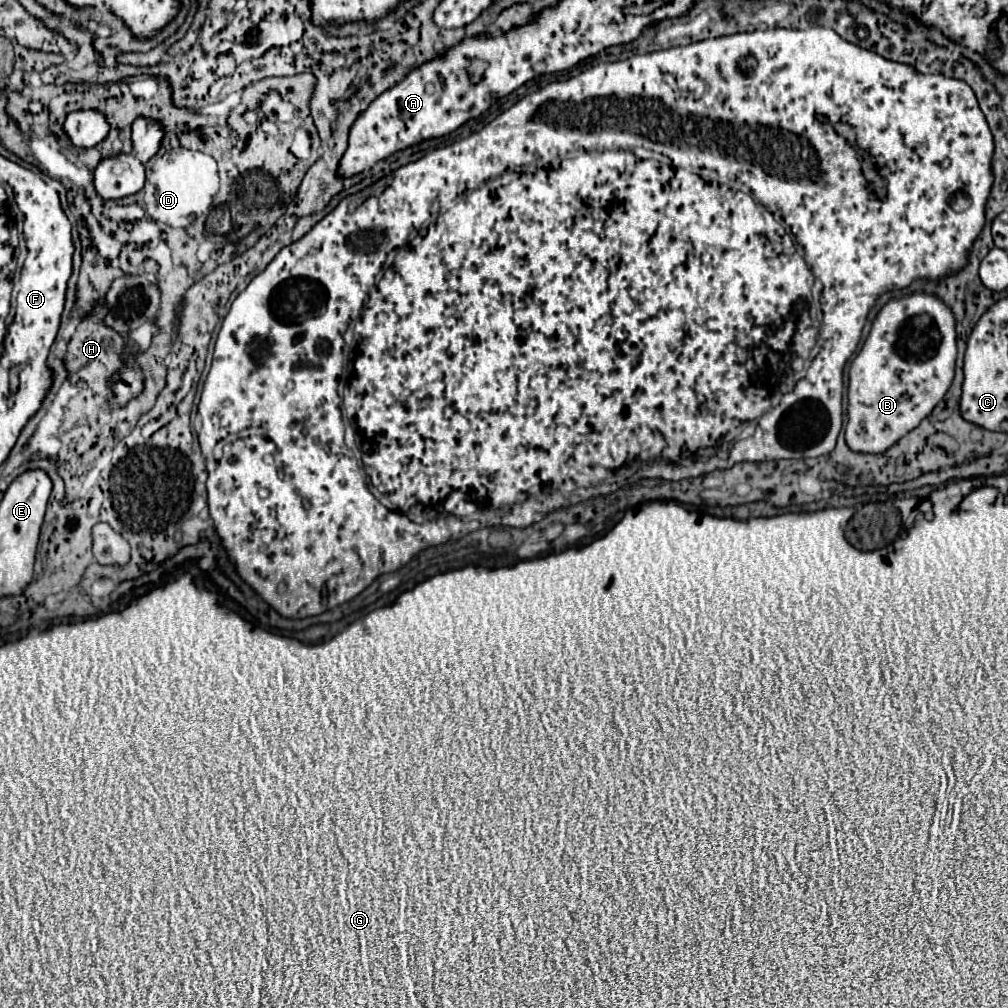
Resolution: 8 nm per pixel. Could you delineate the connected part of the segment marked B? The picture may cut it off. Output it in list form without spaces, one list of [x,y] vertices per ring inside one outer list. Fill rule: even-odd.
[[[909,294],[905,298],[889,302],[873,320],[869,338],[865,340],[861,352],[851,364],[849,370],[849,388],[847,388],[847,428],[845,440],[853,452],[881,454],[889,450],[899,438],[909,430],[917,428],[933,408],[943,400],[945,392],[953,382],[955,370],[955,318],[945,302],[931,294]]]

